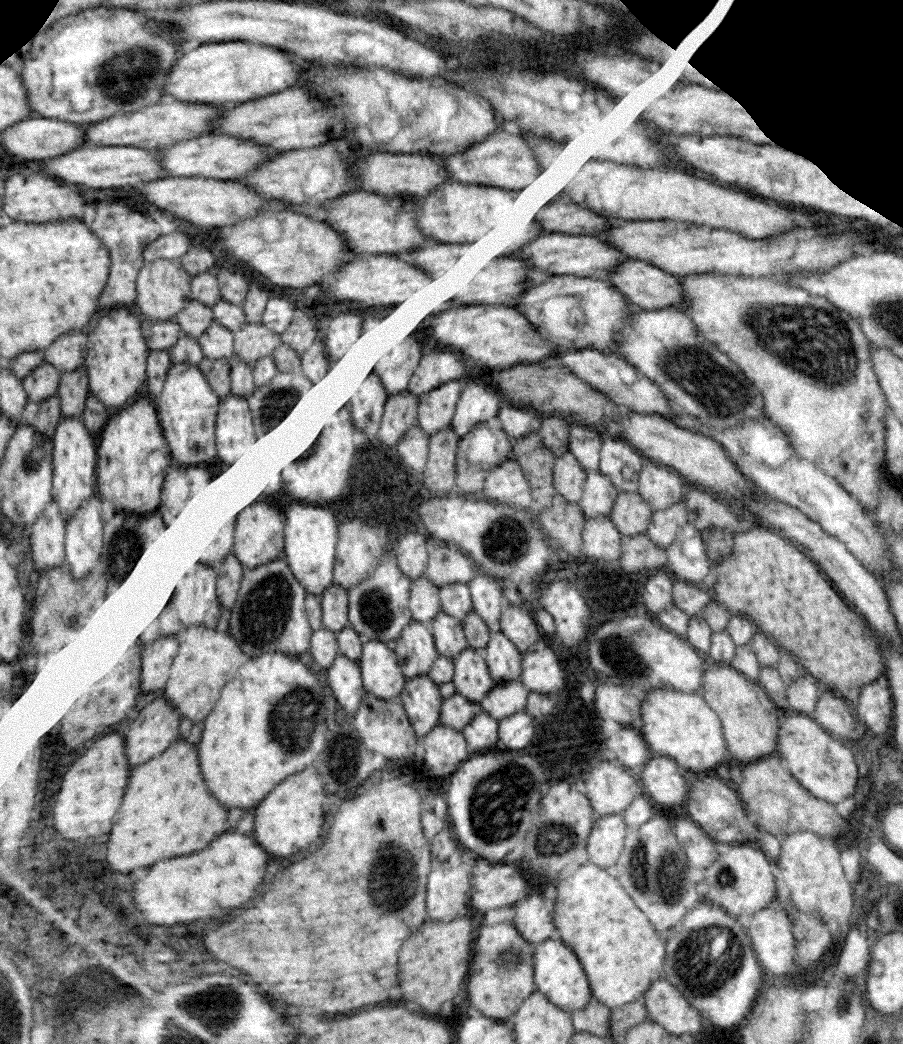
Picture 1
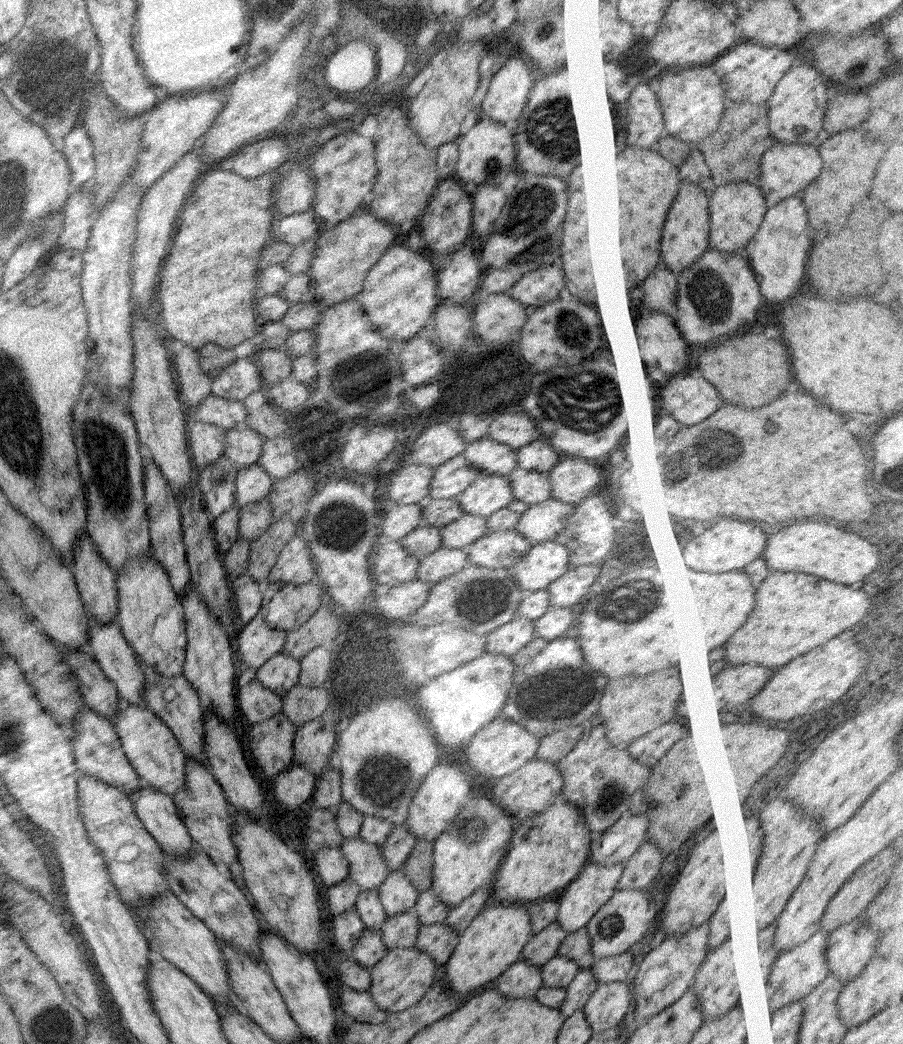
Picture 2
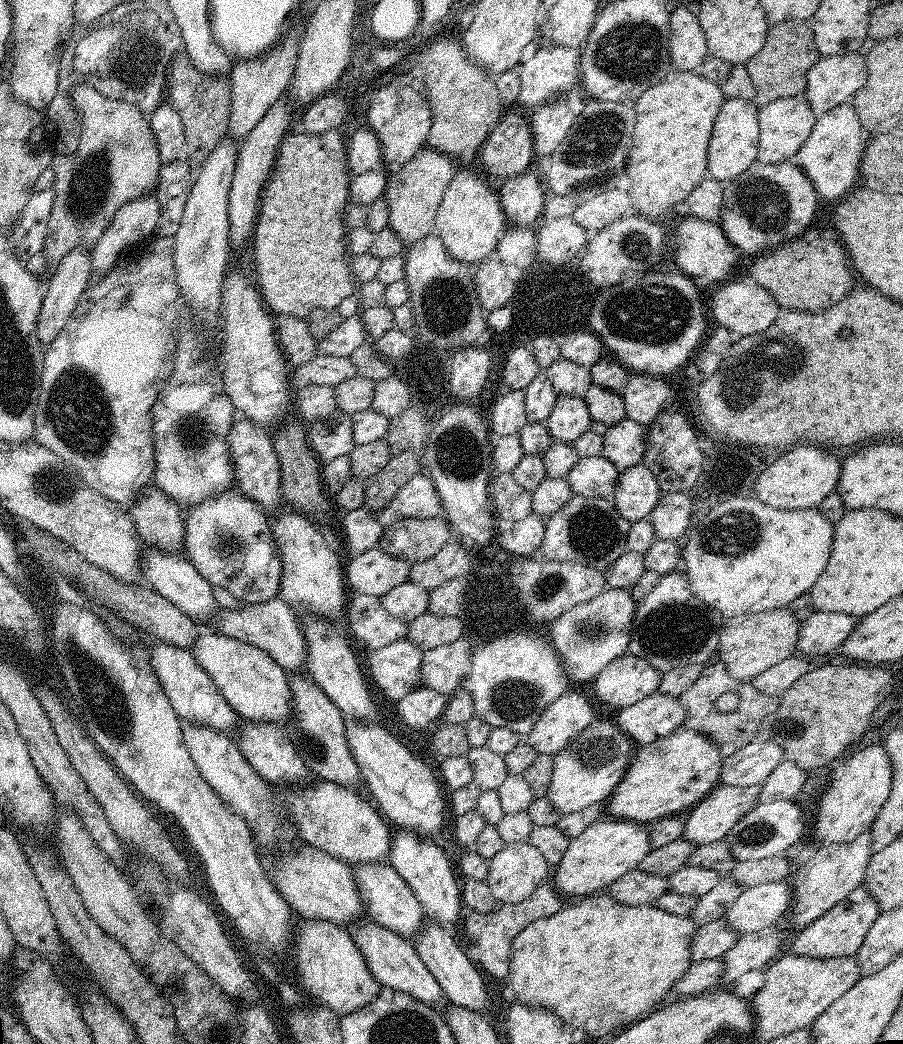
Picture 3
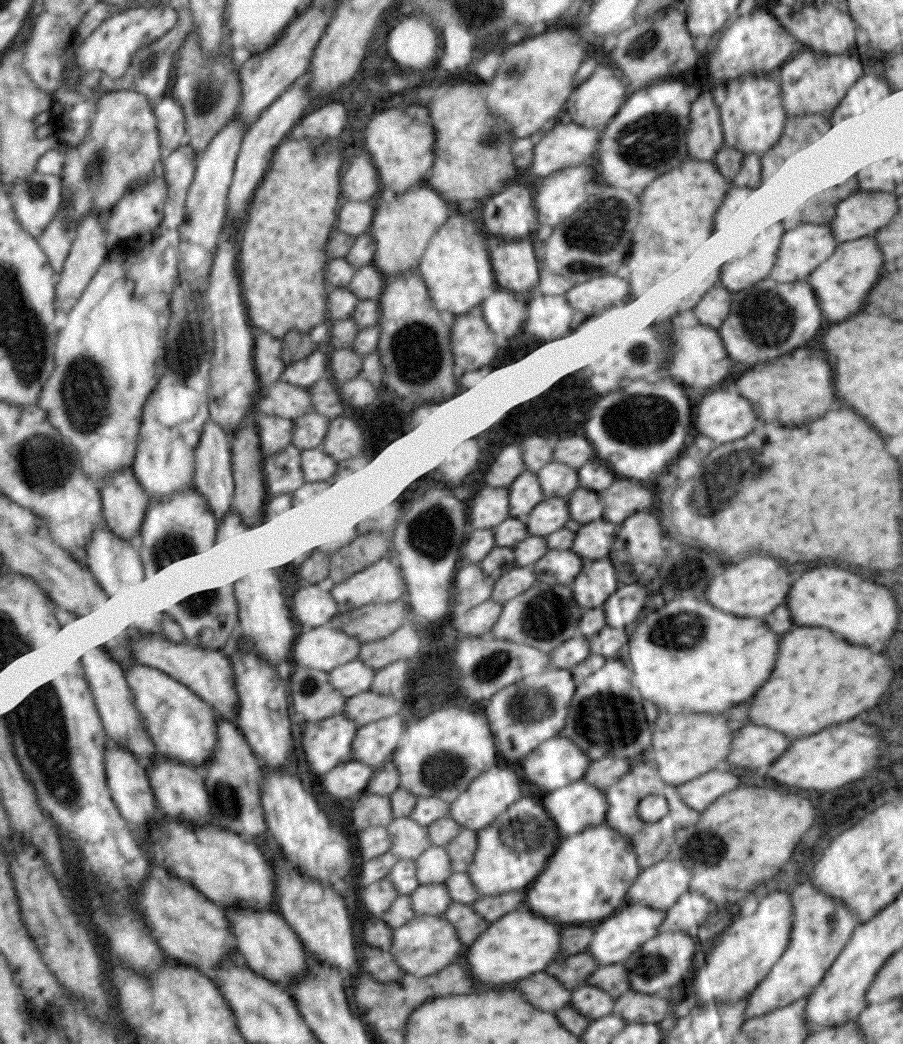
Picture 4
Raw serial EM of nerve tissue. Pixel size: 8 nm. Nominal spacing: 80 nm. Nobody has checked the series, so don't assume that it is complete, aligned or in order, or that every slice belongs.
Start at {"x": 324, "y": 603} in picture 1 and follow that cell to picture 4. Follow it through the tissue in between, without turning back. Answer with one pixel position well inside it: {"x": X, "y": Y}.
{"x": 572, "y": 653}

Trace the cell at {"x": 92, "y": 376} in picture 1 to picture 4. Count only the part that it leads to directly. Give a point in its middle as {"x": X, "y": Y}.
{"x": 524, "y": 942}

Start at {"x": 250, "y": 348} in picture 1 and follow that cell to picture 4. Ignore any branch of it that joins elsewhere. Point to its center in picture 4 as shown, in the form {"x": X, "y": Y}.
{"x": 409, "y": 839}

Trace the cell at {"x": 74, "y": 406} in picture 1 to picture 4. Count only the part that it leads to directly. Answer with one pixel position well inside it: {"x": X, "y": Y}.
{"x": 572, "y": 972}

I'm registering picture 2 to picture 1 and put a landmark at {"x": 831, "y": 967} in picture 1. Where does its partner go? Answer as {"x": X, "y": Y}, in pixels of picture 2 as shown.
{"x": 496, "y": 39}

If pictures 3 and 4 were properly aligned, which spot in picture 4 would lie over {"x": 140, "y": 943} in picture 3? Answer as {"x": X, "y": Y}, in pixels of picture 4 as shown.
{"x": 23, "y": 968}

